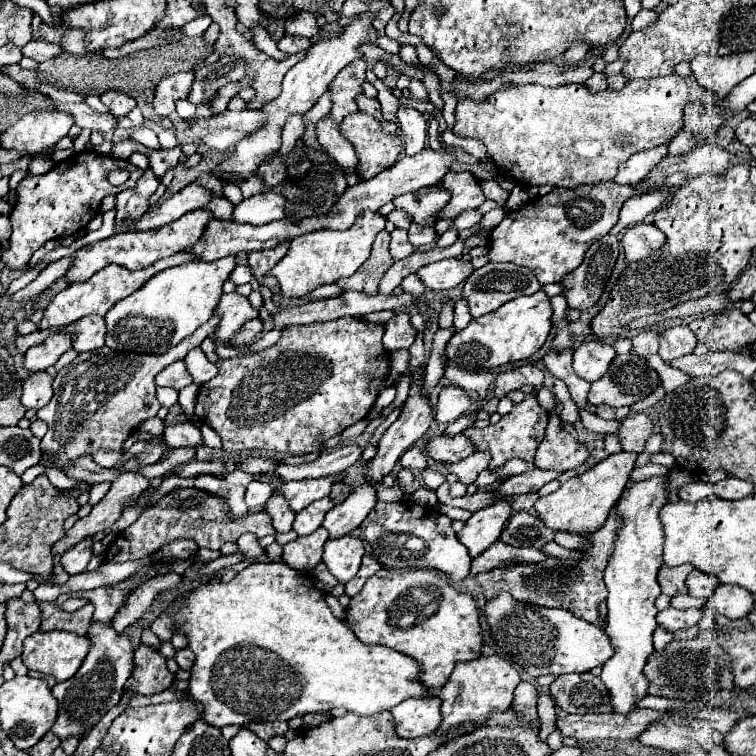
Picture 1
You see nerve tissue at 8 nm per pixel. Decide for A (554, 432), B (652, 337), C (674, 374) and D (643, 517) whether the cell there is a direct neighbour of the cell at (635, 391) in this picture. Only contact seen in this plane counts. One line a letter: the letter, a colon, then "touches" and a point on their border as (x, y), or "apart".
A: apart
B: touches (638, 356)
C: touches (654, 370)
D: apart

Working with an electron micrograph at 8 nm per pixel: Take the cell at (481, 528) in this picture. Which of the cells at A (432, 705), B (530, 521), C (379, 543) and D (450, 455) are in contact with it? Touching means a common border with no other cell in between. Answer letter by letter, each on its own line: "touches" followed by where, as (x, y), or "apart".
A: apart
B: touches (504, 526)
C: touches (464, 545)
D: apart

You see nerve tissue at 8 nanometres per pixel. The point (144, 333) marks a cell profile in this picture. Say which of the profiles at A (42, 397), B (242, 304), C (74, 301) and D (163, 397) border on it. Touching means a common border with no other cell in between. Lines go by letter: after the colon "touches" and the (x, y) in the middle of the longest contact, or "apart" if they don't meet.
A: apart
B: touches (217, 304)
C: touches (147, 280)
D: apart

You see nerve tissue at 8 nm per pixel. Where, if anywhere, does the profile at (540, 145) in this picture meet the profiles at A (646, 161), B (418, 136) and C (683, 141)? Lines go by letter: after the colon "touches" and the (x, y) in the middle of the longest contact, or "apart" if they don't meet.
A: touches (634, 154)
B: apart
C: touches (673, 136)

